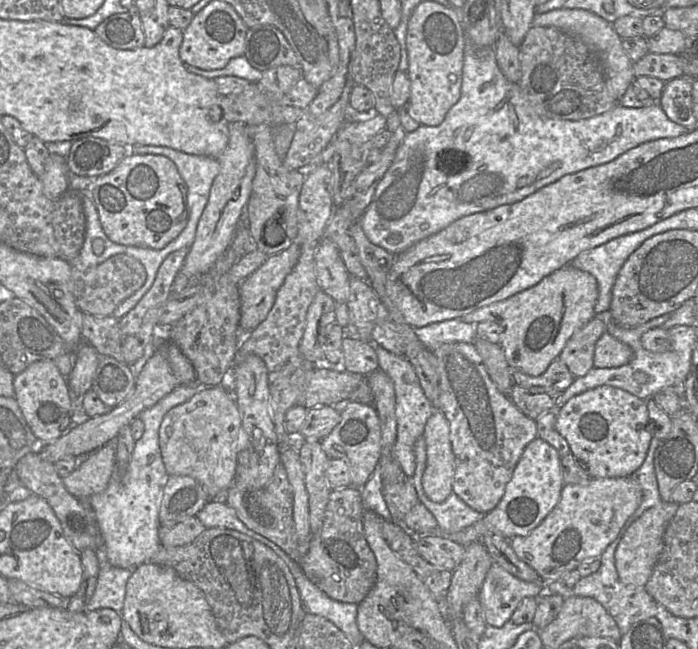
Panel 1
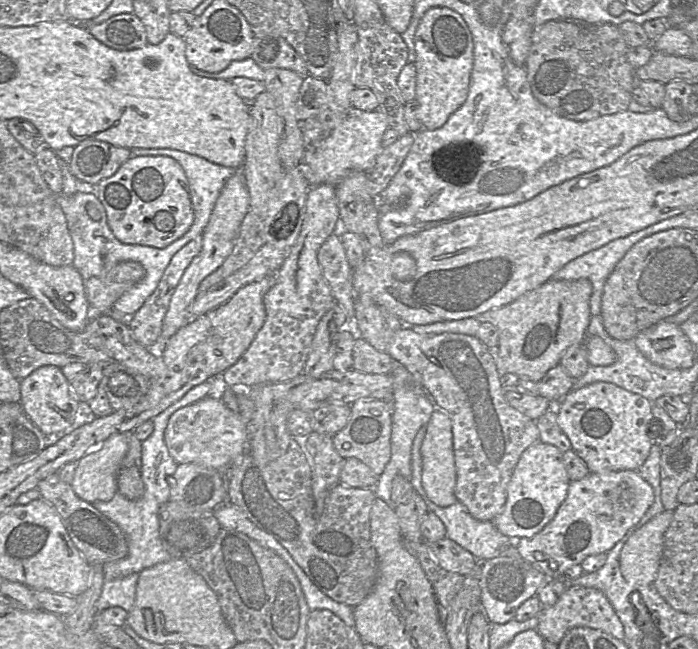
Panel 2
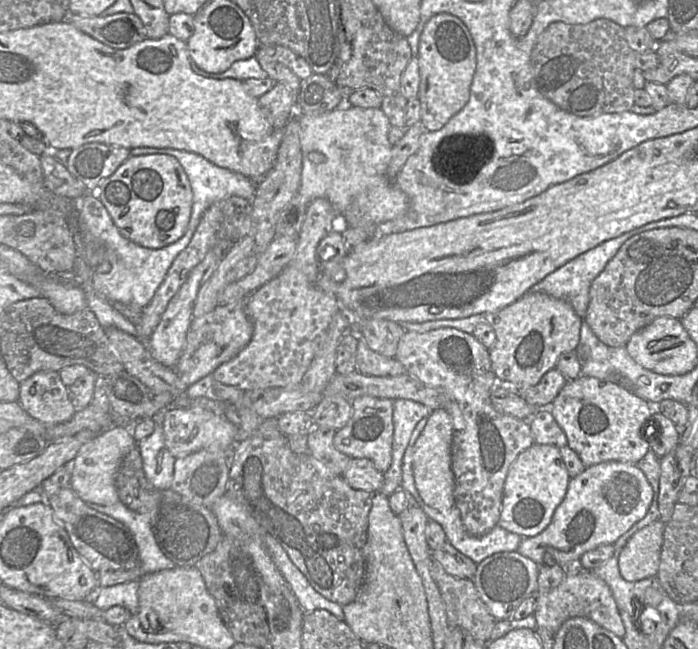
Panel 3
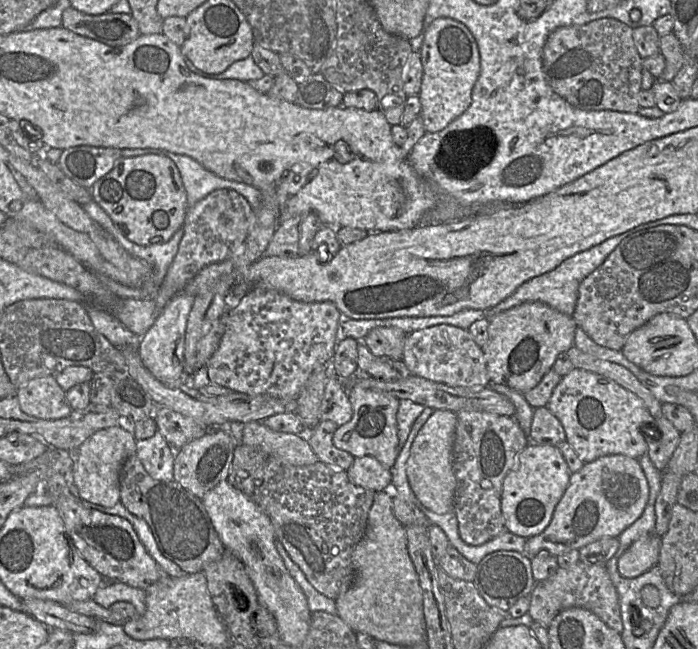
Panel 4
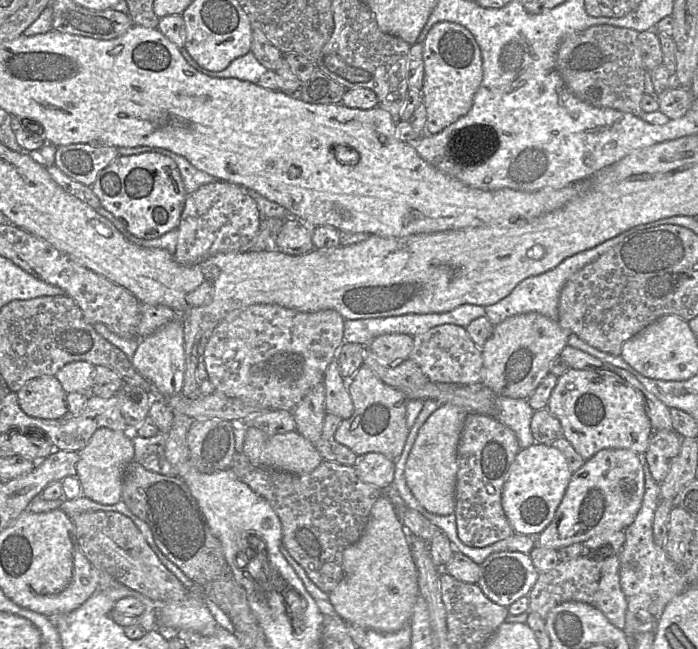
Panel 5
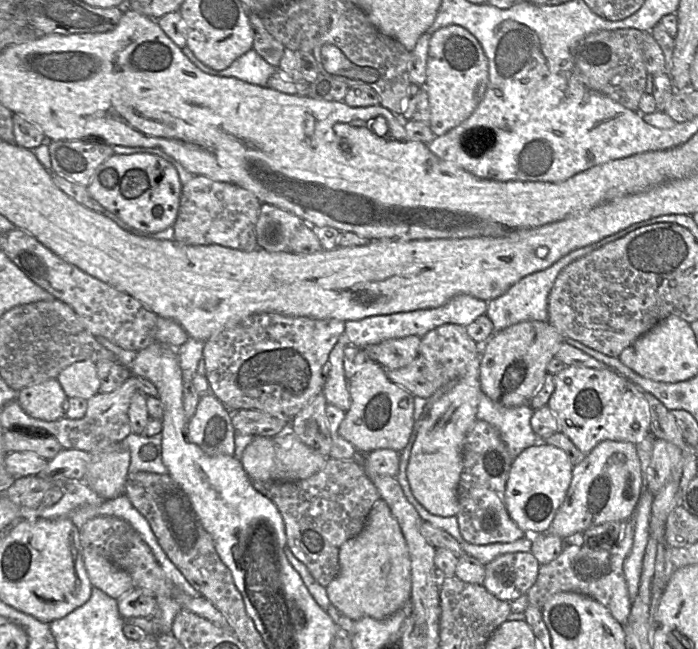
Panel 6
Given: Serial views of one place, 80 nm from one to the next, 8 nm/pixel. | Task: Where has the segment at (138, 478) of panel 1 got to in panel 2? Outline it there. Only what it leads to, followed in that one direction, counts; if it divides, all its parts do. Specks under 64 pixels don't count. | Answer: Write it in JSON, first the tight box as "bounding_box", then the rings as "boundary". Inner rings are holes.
{"bounding_box":[90,376,219,582],"boundary":[[[213,376],[204,383],[193,387],[180,400],[152,420],[154,431],[146,440],[141,442],[141,478],[145,486],[145,492],[140,499],[128,500],[117,491],[110,501],[90,503],[96,510],[119,526],[124,532],[128,544],[128,554],[125,558],[102,565],[104,582],[123,578],[131,574],[139,574],[144,569],[172,559],[171,555],[164,549],[160,539],[158,511],[170,499],[169,478],[173,477],[178,464],[168,452],[164,441],[164,433],[170,416],[180,408],[194,404],[207,397],[214,381],[217,379],[219,379],[219,376]]]}

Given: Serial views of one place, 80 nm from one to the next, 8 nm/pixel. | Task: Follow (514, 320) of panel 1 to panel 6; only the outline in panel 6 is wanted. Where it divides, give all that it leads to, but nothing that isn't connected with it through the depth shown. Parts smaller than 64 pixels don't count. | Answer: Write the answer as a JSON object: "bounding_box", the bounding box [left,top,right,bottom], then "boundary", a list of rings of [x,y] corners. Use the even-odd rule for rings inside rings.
{"bounding_box":[480,320,564,407],"boundary":[[[527,320],[513,324],[503,330],[494,332],[481,348],[480,359],[480,388],[492,401],[505,407],[529,404],[546,374],[548,362],[555,357],[559,345],[564,338],[548,322]]]}

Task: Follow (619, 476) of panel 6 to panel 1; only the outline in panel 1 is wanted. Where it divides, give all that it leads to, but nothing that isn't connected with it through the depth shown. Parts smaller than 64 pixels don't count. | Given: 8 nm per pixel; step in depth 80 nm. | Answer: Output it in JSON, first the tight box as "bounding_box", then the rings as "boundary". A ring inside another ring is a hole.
{"bounding_box":[511,477,641,582],"boundary":[[[631,477],[590,478],[581,484],[564,484],[560,500],[552,511],[528,535],[511,538],[511,547],[519,559],[539,574],[543,582],[561,580],[566,572],[576,569],[583,561],[600,558],[636,511],[641,499],[641,488]]]}

